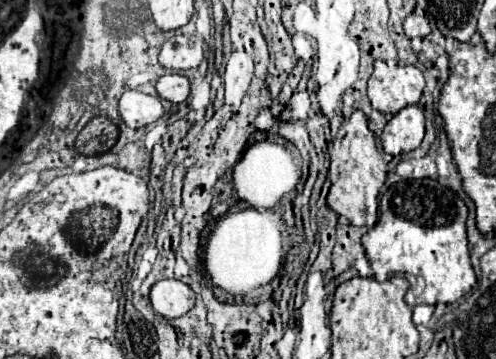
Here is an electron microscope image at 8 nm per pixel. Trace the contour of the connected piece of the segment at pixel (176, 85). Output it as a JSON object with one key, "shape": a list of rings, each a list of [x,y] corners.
{"shape":[[[163,74],[157,80],[155,90],[157,90],[159,98],[165,98],[165,100],[169,100],[173,104],[179,104],[179,102],[187,100],[191,84],[183,74]]]}

